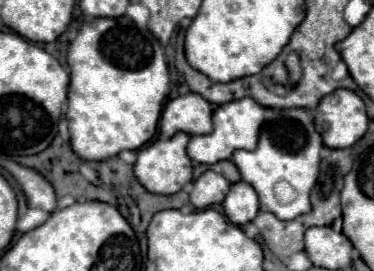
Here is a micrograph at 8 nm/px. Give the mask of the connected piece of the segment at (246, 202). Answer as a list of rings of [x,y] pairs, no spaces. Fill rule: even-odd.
[[[242,180],[230,186],[230,192],[228,192],[226,200],[222,202],[222,206],[224,206],[224,212],[230,218],[230,222],[234,222],[238,226],[252,222],[260,210],[256,190],[248,182],[242,182]]]

